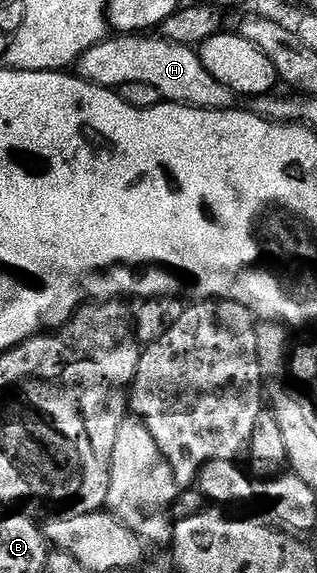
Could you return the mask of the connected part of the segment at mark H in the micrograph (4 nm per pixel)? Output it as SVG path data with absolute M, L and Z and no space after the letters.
M118 34L113 38L102 40L79 57L76 72L81 79L111 90L128 82L144 82L160 90L163 101L187 104L189 108L230 110L235 107L234 92L228 86L220 86L204 70L204 62L191 45L176 44L158 34Z

